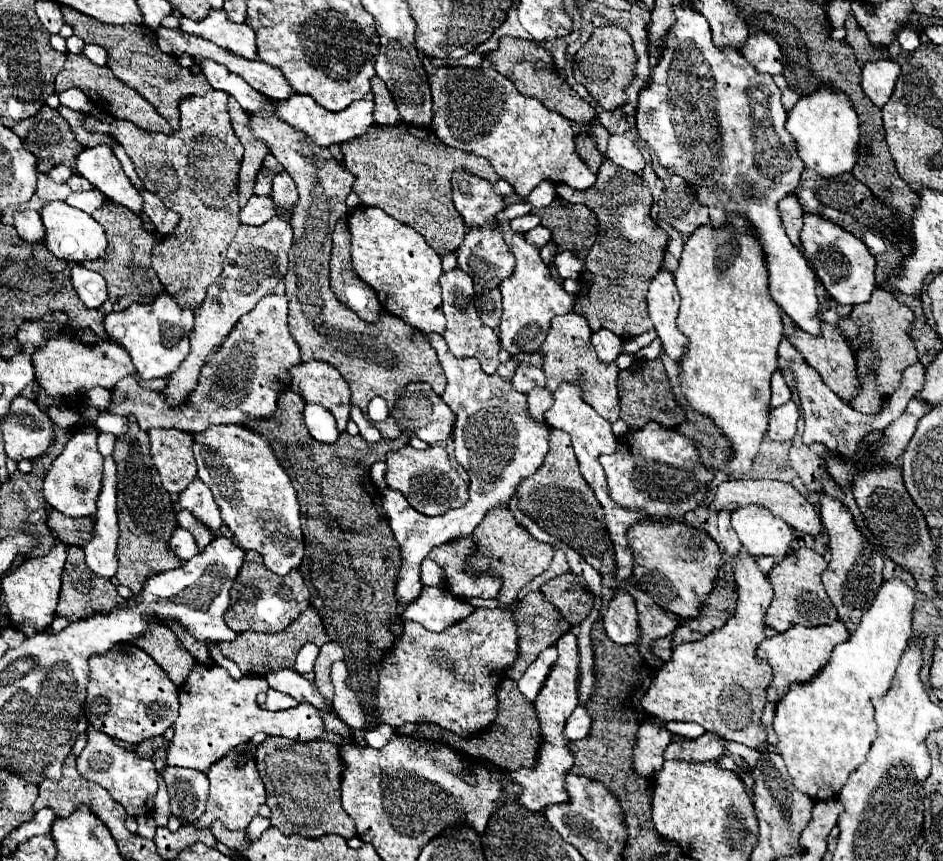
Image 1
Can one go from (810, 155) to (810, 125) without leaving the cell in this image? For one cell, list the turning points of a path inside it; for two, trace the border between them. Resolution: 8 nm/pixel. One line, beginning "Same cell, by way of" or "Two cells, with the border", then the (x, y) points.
Same cell, by way of (814, 140)

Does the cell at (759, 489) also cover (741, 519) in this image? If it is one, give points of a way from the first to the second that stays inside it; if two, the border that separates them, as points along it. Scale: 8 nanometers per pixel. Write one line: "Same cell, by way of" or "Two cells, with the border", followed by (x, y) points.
Two cells, with the border (734, 509), (746, 507), (765, 509), (773, 514), (773, 516), (777, 516), (777, 518), (787, 522), (792, 528)

